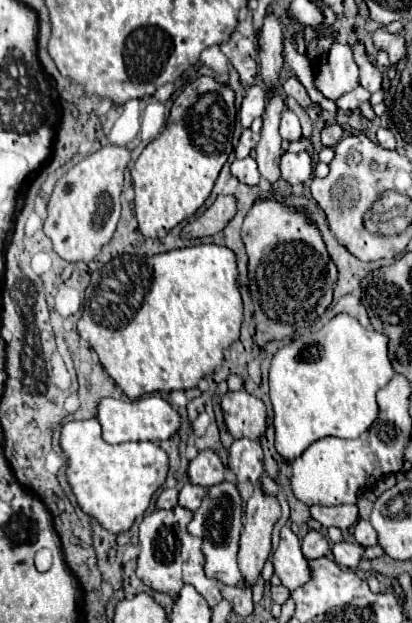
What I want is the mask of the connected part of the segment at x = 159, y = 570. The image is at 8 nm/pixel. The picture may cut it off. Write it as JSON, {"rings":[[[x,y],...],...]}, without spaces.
{"rings":[[[176,507],[170,511],[156,509],[154,513],[144,515],[140,523],[140,555],[136,575],[138,579],[154,591],[166,593],[172,599],[180,593],[180,589],[190,583],[198,589],[198,593],[208,601],[210,607],[216,607],[222,599],[220,583],[204,573],[204,553],[202,553],[202,539],[188,533],[186,525],[192,519],[192,511],[184,507]]]}

